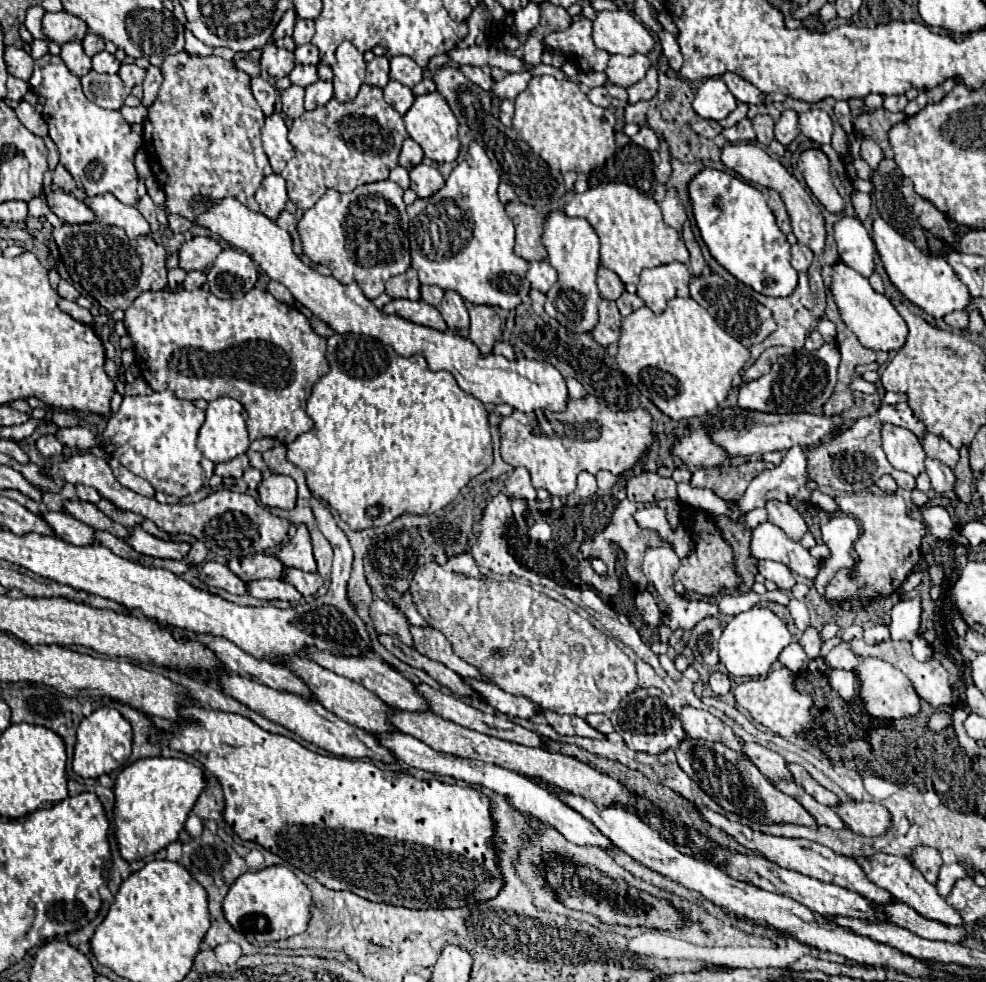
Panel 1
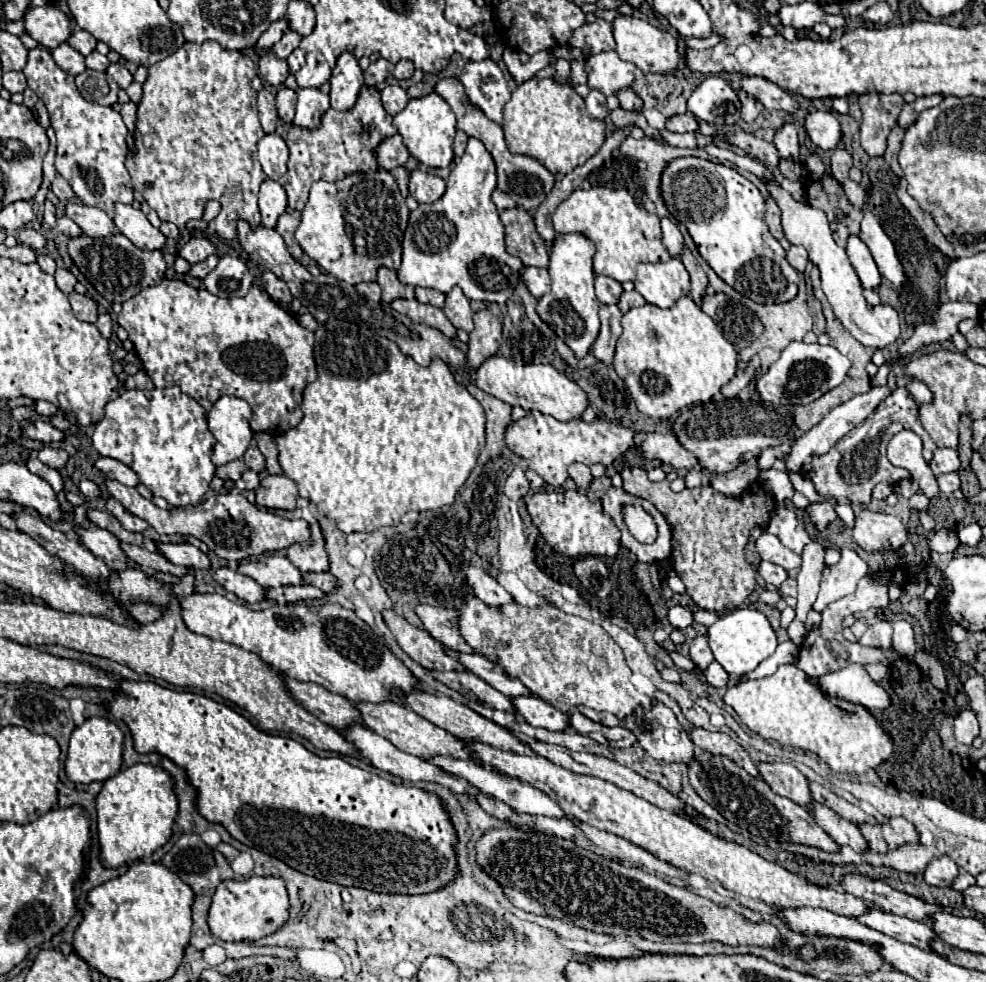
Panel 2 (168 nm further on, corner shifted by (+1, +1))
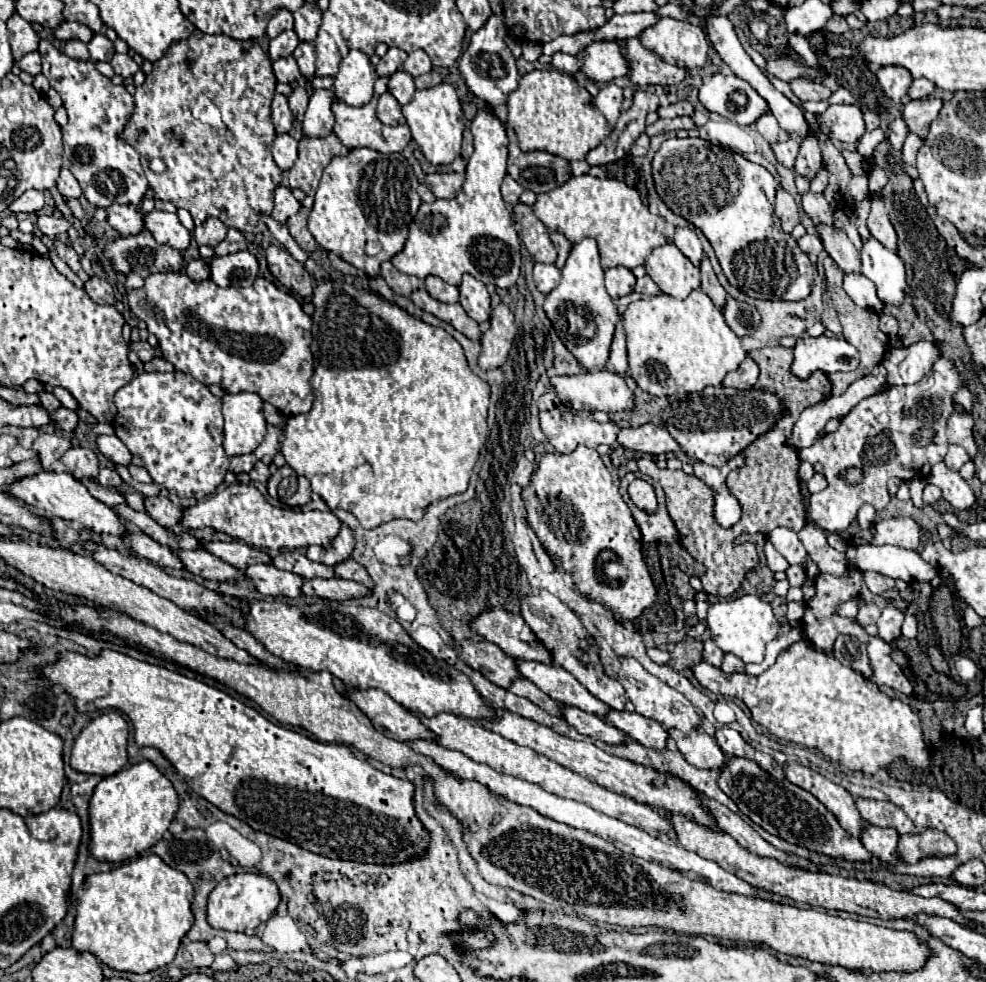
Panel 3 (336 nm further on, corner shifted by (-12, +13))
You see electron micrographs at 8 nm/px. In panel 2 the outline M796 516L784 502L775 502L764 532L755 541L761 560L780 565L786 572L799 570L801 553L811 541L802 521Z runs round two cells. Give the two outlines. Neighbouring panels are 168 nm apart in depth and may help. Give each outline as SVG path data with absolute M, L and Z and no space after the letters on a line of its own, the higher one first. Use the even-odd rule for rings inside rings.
M775 502L765 531L771 535L776 535L783 545L794 553L801 554L804 547L810 543L811 538L802 521L799 521L796 516L796 513L789 509L784 502Z
M765 530L756 539L755 548L761 560L780 565L780 567L784 567L786 572L798 571L802 566L801 554L794 553L794 551L785 547L776 535L771 535Z

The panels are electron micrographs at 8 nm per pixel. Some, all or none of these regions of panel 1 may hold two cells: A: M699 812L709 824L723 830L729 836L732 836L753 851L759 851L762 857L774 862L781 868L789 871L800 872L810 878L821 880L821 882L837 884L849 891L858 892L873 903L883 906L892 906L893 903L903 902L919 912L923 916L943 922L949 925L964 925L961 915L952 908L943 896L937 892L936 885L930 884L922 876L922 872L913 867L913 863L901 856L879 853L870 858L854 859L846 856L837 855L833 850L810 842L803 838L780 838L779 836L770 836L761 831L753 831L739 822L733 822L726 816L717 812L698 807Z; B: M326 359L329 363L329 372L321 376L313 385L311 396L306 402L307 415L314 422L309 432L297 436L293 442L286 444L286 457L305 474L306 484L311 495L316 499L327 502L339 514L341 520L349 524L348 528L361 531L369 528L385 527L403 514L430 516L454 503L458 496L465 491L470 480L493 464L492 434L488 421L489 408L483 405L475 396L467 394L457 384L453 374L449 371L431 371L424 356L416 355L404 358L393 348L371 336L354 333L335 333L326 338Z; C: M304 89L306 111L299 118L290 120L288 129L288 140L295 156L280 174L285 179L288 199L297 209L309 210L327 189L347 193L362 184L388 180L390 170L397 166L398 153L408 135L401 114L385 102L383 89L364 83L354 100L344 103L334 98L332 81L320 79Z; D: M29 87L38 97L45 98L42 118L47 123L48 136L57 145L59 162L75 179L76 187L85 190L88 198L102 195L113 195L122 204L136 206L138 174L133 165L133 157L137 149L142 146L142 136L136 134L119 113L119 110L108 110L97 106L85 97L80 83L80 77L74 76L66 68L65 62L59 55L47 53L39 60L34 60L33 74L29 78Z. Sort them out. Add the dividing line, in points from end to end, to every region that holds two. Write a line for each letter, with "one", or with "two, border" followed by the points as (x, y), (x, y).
A: two, border (856, 859), (865, 874), (874, 883), (886, 889), (897, 901)
B: one
C: two, border (333, 96), (325, 105), (306, 111)
D: one

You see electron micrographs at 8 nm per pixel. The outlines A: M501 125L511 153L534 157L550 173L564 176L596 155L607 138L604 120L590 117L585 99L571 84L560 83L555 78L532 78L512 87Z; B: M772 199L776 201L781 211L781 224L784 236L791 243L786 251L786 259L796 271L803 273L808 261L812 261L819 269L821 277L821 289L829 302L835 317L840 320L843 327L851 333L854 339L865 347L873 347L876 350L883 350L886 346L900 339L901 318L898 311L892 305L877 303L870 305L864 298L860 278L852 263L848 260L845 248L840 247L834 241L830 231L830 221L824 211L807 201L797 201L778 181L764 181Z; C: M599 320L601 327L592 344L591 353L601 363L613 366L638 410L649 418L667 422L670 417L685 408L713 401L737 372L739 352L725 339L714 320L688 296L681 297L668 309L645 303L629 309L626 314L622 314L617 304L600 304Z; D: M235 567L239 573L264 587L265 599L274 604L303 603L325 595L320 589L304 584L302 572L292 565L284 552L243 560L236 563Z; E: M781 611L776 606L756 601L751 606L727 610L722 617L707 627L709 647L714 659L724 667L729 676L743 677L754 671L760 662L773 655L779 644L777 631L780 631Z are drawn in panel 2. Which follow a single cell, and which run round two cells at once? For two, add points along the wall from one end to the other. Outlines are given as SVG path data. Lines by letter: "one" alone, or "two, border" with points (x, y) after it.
A: one
B: two, border (791, 245), (800, 245), (807, 252), (809, 259)
C: two, border (623, 314), (620, 319), (622, 330), (615, 343), (611, 364)
D: two, border (303, 584), (284, 584), (265, 589)
E: two, border (750, 607), (759, 610), (767, 618), (775, 632)

